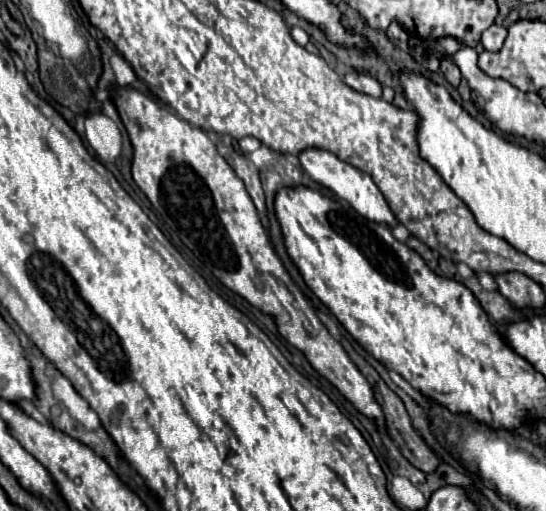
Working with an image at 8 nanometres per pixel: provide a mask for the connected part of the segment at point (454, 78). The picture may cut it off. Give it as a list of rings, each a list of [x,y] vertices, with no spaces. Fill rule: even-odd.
[[[445,52],[445,58],[441,60],[441,72],[443,72],[443,76],[445,76],[445,80],[451,84],[451,86],[459,86],[459,82],[461,82],[461,72],[459,72],[459,68],[449,60],[449,54]]]

